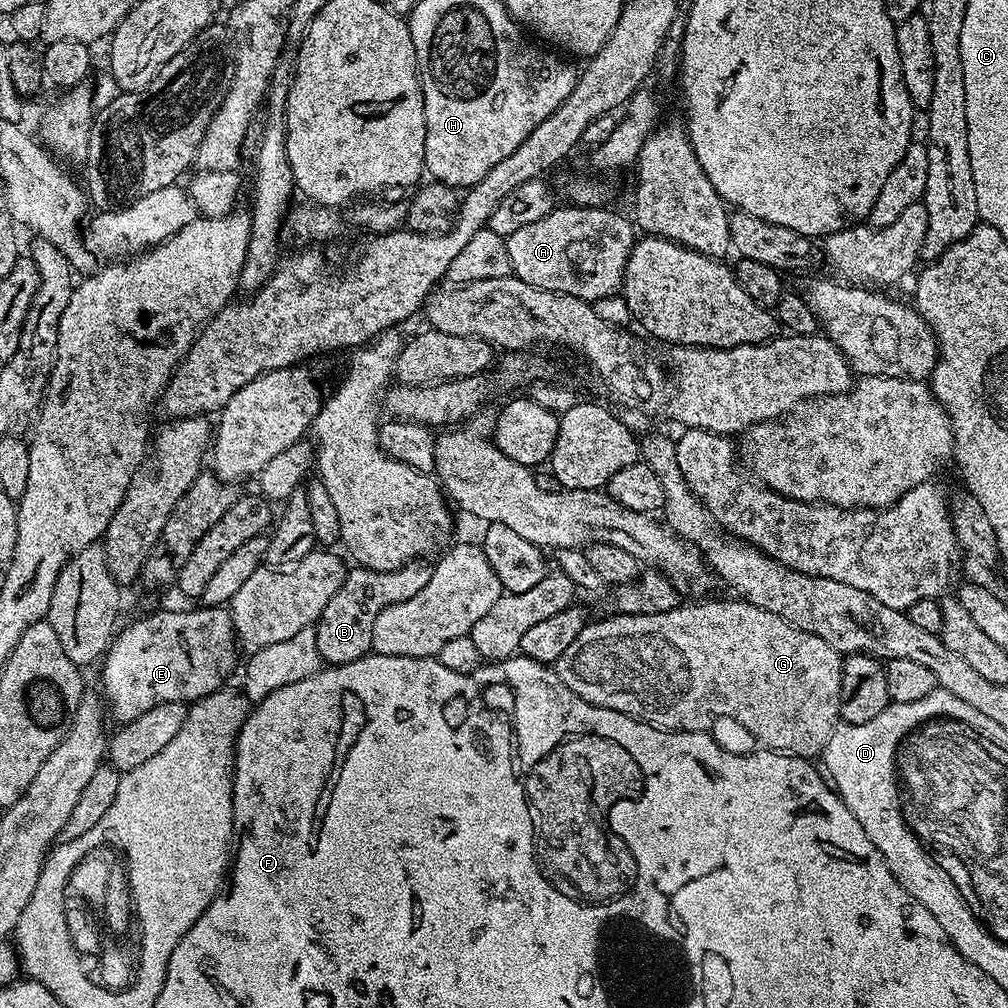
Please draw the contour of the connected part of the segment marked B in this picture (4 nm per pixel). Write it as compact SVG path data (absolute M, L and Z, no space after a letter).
M427 559L409 560L403 568L395 568L389 572L379 572L359 566L353 567L345 575L342 586L330 602L326 602L326 610L322 610L314 627L318 638L318 654L325 665L345 664L372 652L374 638L374 622L378 614L386 610L386 606L394 606L398 602L406 602L406 598L414 598L426 582L430 582L433 565Z

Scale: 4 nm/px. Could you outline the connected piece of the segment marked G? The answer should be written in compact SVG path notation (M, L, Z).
M739 598L732 600L706 600L702 604L681 603L675 608L665 612L654 614L638 614L637 616L625 616L612 614L609 620L600 620L597 624L585 623L582 634L570 642L570 646L562 653L554 665L558 678L578 694L586 702L594 706L602 706L610 710L618 710L618 714L626 714L635 720L641 720L655 728L661 728L663 732L691 732L704 734L709 731L715 716L725 716L736 724L741 724L756 740L761 740L765 749L773 752L783 752L789 756L802 756L816 758L823 753L824 748L830 742L837 723L840 720L840 691L842 690L842 666L844 665L841 653L836 652L830 642L822 642L809 632L798 630L790 622L778 618L778 614L770 614L770 610L762 610L753 604L747 604Z

